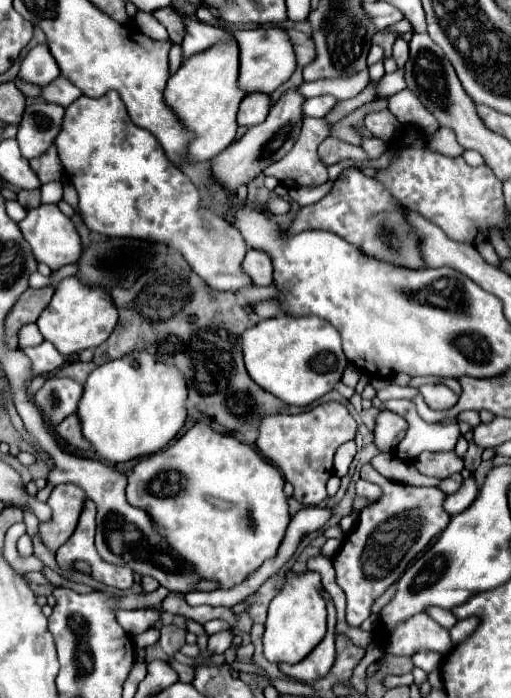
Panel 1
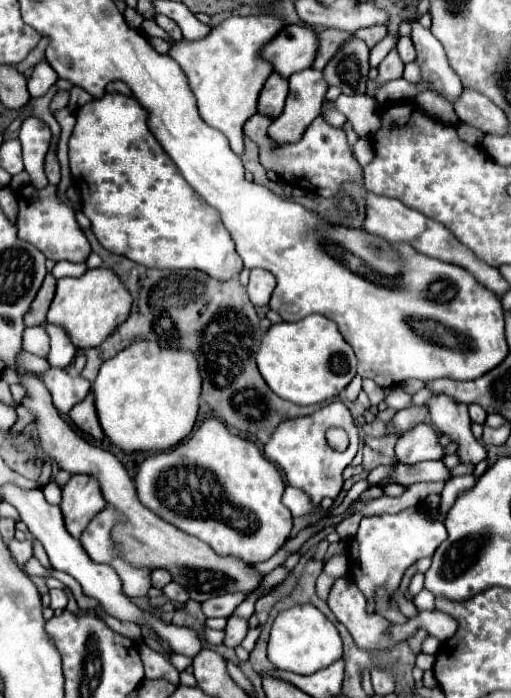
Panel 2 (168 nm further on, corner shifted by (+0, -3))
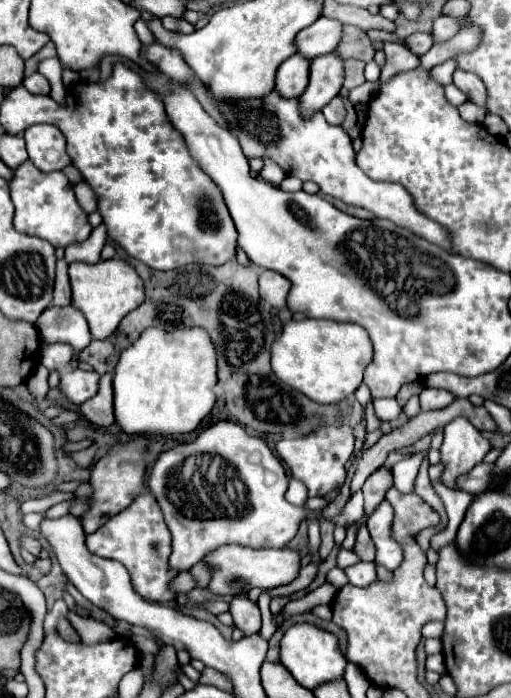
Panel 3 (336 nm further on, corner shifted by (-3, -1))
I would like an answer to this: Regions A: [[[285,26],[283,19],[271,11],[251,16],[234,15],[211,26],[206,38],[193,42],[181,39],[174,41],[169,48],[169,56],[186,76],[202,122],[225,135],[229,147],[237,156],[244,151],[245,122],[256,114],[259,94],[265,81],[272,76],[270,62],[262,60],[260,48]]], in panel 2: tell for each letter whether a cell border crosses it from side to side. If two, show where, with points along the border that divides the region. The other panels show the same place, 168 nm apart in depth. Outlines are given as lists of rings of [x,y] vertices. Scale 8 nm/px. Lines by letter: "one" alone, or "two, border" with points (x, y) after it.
A: one

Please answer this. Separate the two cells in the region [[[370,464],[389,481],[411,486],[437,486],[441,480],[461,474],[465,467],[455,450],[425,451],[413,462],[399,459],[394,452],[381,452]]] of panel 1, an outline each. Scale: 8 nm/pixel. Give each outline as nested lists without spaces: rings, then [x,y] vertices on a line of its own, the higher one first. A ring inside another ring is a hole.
[[[455,450],[447,452],[425,451],[416,457],[414,465],[422,475],[439,479],[451,478],[453,474],[461,474],[464,461],[455,454]]]
[[[381,452],[370,461],[374,469],[389,481],[411,486],[437,486],[439,479],[422,475],[414,462],[399,459],[394,452]]]

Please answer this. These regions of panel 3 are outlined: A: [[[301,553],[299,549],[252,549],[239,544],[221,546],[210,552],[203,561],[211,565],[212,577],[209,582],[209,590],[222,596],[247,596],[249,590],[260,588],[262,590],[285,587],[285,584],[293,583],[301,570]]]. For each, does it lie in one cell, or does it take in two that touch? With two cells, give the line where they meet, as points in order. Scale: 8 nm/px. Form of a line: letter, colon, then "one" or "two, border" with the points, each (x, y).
A: one

